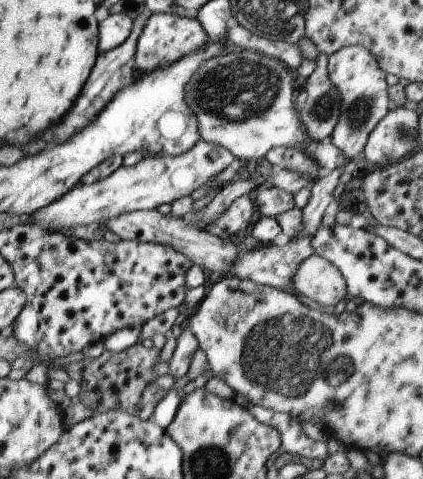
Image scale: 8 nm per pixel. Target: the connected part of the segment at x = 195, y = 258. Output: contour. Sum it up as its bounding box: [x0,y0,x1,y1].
[105,209,237,277]

